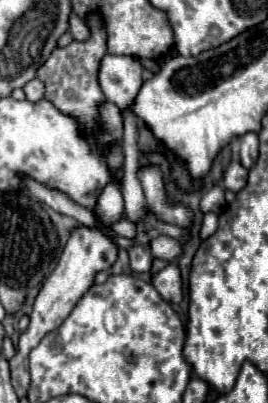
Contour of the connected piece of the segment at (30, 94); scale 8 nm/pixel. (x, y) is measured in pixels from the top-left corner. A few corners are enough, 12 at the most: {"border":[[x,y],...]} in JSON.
{"border":[[39,79],[23,87],[29,101],[43,99],[45,85]]}

